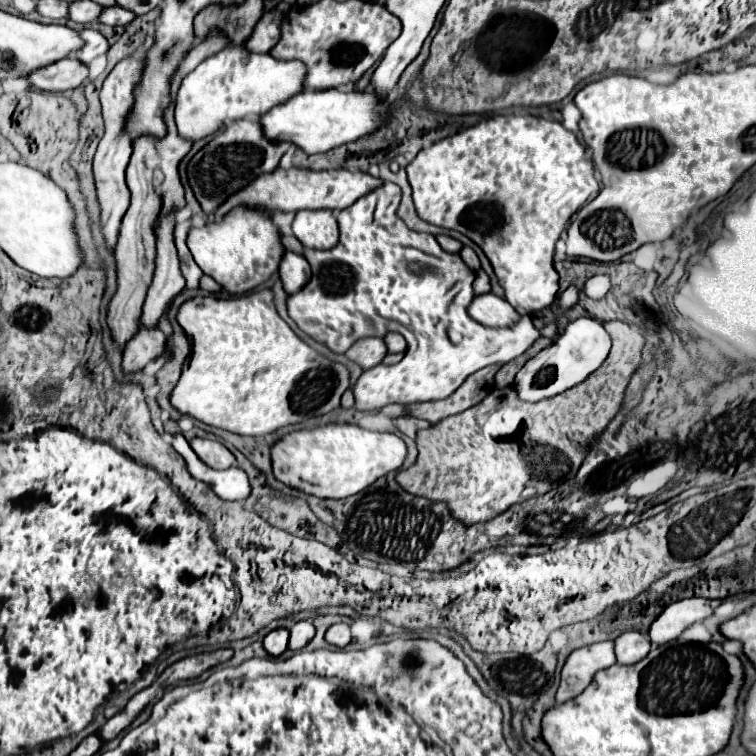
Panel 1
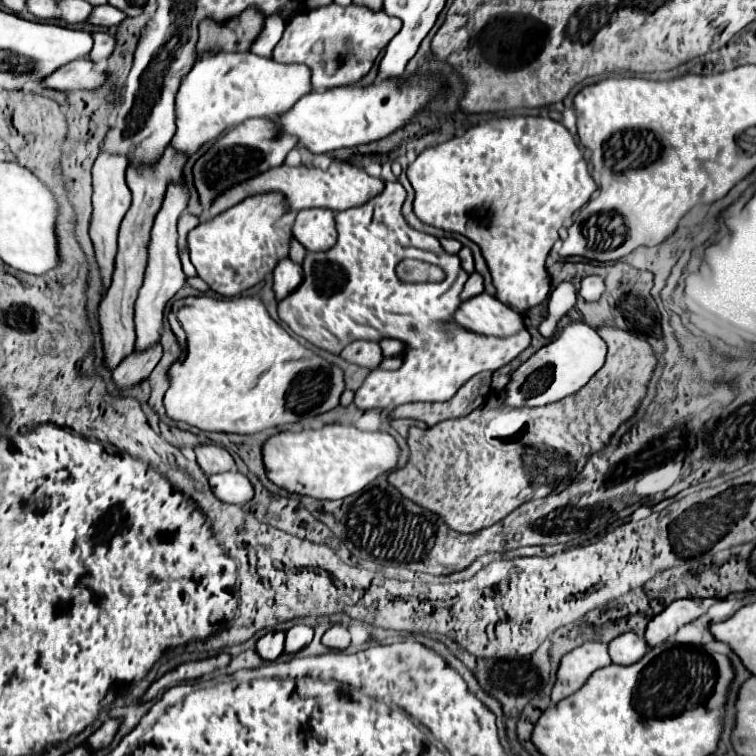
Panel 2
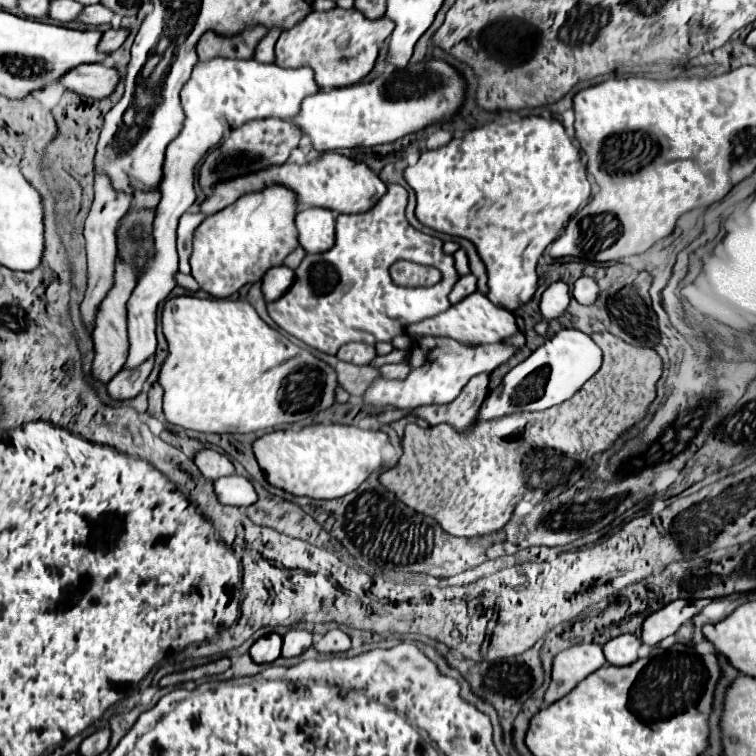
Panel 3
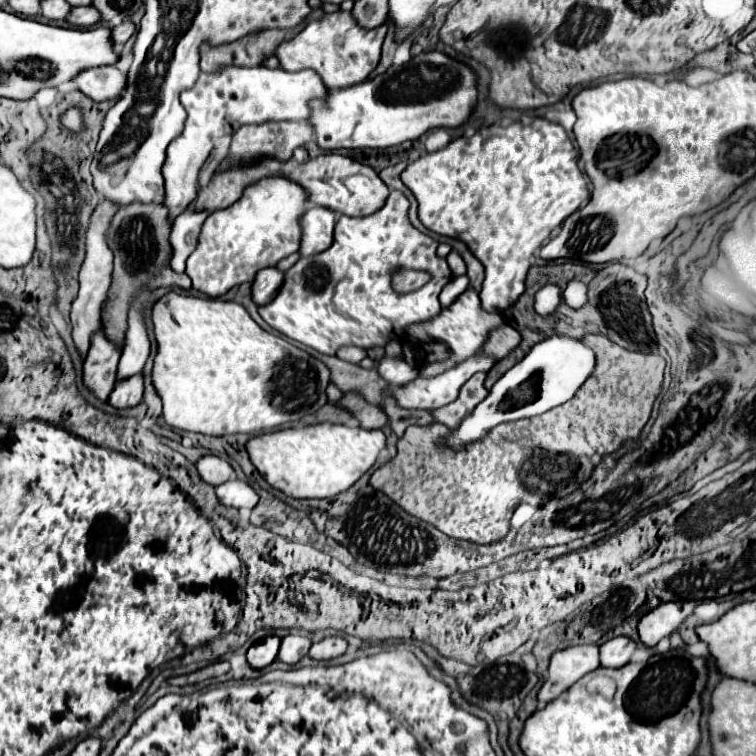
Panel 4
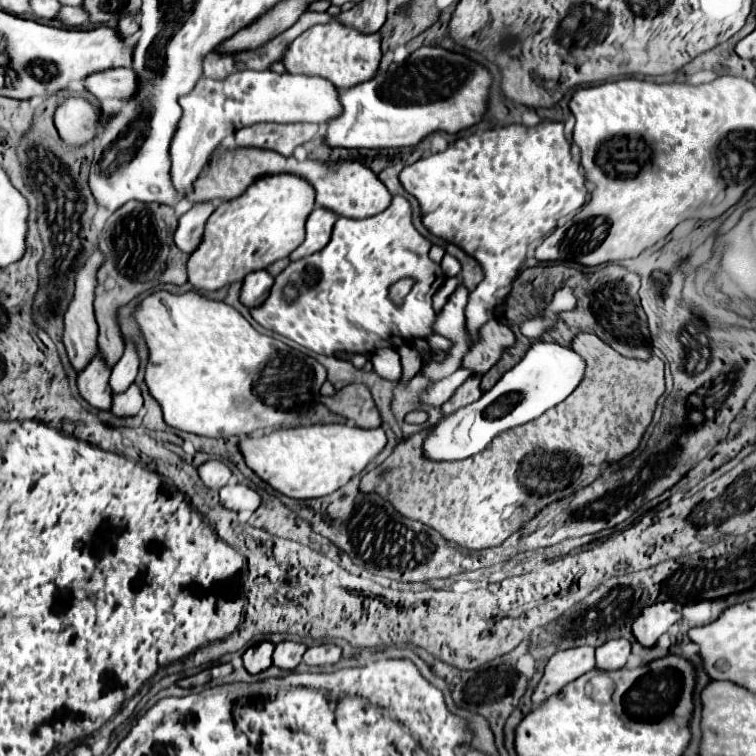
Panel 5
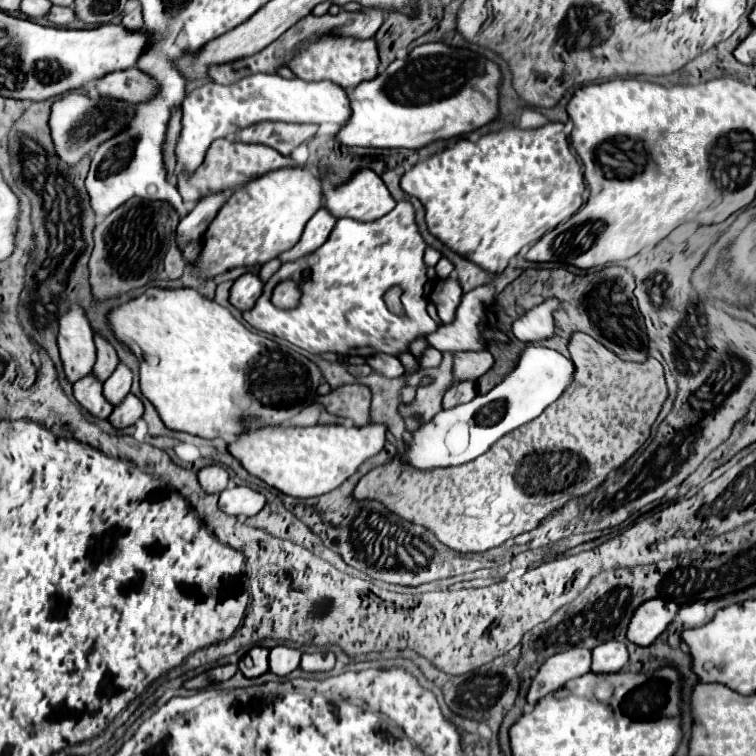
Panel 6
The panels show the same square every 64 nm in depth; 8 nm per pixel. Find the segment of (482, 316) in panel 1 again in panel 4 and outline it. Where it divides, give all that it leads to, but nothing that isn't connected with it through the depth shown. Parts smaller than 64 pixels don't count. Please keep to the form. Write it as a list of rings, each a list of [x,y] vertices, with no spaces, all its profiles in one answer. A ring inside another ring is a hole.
[[[468,288],[466,292],[462,292],[448,308],[444,308],[432,322],[422,322],[422,324],[414,324],[408,328],[408,334],[418,340],[418,342],[428,342],[428,340],[444,340],[450,350],[452,356],[444,362],[434,362],[424,366],[422,370],[418,370],[420,376],[438,376],[440,372],[446,372],[448,368],[454,368],[454,364],[458,364],[460,360],[466,360],[468,356],[476,354],[476,350],[482,348],[484,340],[488,338],[488,332],[496,326],[504,324],[500,314],[488,314],[488,322],[482,322],[482,312],[480,312],[480,300],[478,300],[478,292],[474,292],[472,288]]]

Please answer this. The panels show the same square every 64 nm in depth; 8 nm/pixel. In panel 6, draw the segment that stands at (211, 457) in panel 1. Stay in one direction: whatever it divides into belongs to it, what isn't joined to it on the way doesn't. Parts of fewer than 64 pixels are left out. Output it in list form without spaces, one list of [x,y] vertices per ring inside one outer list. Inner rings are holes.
[[[206,466],[198,472],[198,482],[208,494],[220,494],[228,484],[228,472],[222,466]]]

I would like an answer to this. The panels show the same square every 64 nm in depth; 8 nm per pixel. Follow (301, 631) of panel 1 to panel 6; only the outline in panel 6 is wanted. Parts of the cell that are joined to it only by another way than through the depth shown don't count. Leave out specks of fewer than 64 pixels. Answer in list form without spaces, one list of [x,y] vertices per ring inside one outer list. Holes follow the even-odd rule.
[[[276,646],[270,650],[270,672],[276,676],[288,676],[300,664],[300,652],[288,646]]]

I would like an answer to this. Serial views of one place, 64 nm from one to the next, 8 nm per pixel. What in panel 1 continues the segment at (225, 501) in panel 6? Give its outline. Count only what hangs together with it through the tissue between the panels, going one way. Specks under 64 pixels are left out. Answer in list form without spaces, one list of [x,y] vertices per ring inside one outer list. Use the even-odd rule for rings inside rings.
[[[182,434],[172,436],[172,446],[176,448],[176,452],[184,456],[192,476],[206,482],[216,492],[216,496],[220,496],[222,500],[238,502],[250,496],[250,482],[242,468],[228,468],[228,470],[208,468],[206,464],[200,462],[200,458],[194,454],[194,450],[190,448],[190,444],[184,440]]]

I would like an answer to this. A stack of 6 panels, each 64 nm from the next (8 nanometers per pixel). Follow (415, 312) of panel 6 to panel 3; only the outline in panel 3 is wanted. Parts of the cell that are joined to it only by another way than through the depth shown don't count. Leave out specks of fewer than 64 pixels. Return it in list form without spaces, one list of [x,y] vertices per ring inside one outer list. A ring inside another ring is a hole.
[[[390,184],[380,202],[366,214],[340,214],[336,218],[336,214],[326,208],[300,210],[296,216],[298,240],[308,256],[304,256],[294,270],[292,288],[288,288],[280,300],[266,306],[276,326],[310,348],[336,354],[338,348],[348,342],[390,342],[382,340],[382,336],[396,336],[404,332],[408,324],[448,310],[448,292],[460,278],[454,260],[442,252],[442,240],[422,234],[408,224],[404,214],[406,204],[408,192],[398,184]],[[396,260],[434,266],[442,272],[442,280],[428,288],[400,288],[388,272]]]

